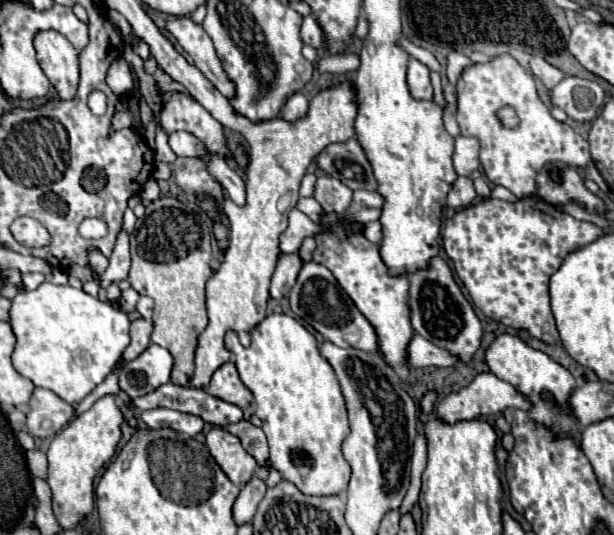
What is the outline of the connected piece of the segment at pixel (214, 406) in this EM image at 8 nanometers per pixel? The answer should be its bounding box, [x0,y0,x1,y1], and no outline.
[132,383,242,427]

